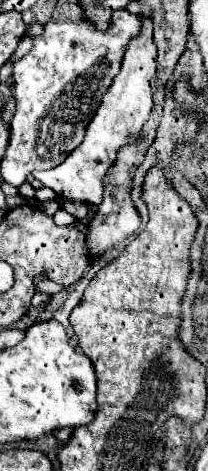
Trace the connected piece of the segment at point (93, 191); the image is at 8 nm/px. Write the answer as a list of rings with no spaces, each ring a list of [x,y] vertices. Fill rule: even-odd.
[[[149,16],[141,18],[141,32],[131,38],[127,44],[121,70],[113,78],[109,90],[103,94],[101,104],[93,116],[93,120],[87,126],[85,140],[81,146],[77,146],[63,164],[39,172],[33,170],[33,178],[39,180],[43,186],[51,188],[57,196],[73,202],[83,202],[83,204],[101,204],[103,200],[103,176],[107,174],[107,168],[115,162],[115,156],[119,148],[127,142],[135,142],[139,130],[149,118],[151,112],[151,78],[155,76],[155,58],[157,58],[157,46],[153,44],[153,22]]]

